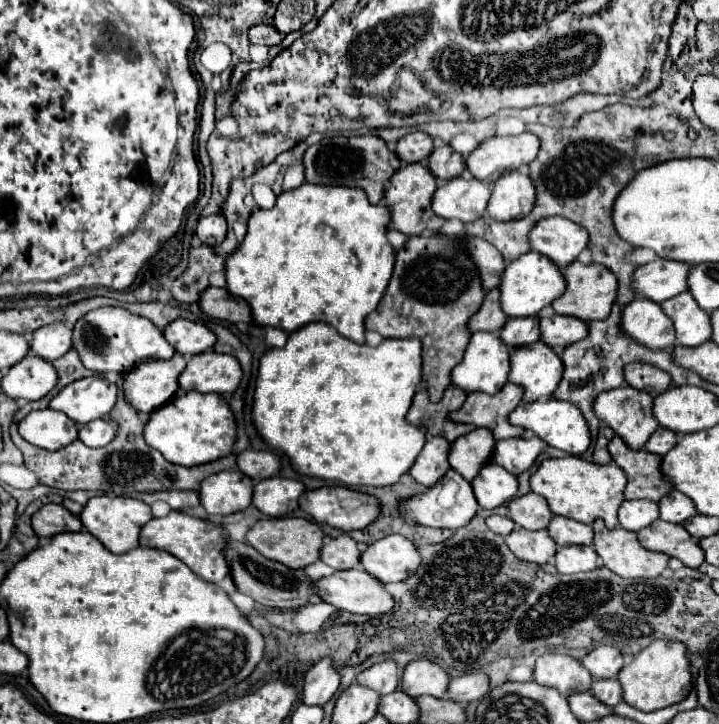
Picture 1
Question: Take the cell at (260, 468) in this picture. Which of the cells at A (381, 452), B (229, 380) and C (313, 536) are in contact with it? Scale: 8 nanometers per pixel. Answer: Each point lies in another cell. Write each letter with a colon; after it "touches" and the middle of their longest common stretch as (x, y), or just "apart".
A: touches (274, 452)
B: apart
C: apart

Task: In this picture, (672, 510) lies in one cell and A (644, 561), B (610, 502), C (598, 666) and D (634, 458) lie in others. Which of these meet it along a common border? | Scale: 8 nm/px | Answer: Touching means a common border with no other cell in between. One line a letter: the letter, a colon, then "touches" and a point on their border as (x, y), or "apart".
A: apart
B: apart
C: apart
D: touches (665, 495)

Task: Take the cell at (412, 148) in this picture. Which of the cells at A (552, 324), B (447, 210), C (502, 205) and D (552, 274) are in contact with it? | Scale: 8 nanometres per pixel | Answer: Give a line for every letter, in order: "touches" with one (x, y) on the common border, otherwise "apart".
A: apart
B: apart
C: apart
D: apart

